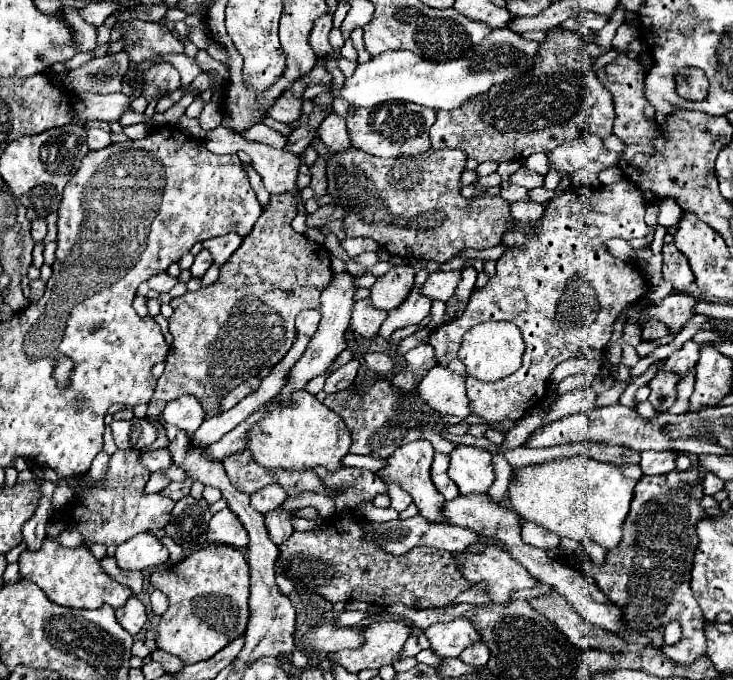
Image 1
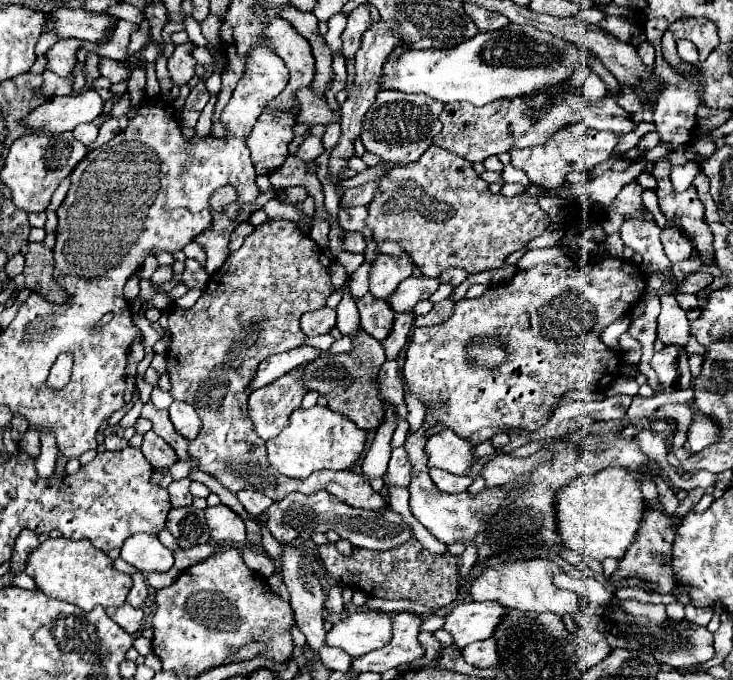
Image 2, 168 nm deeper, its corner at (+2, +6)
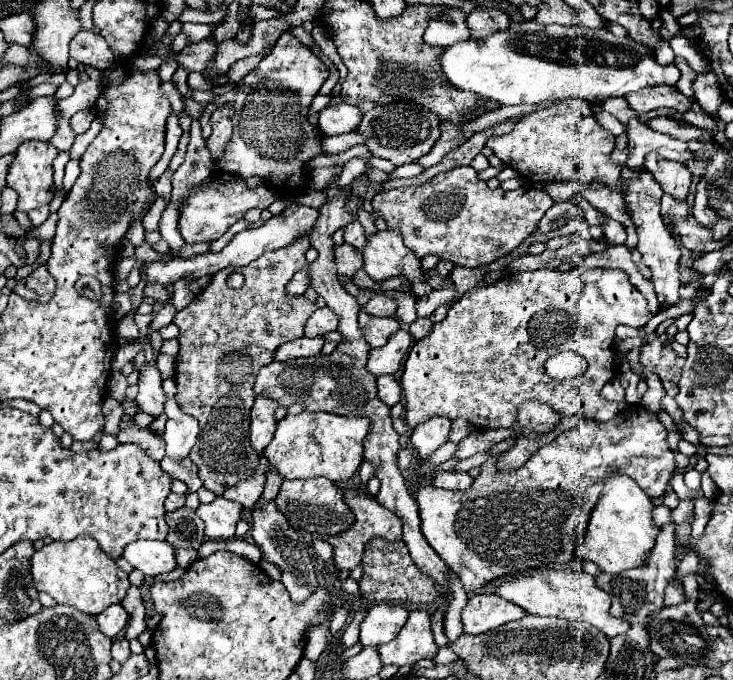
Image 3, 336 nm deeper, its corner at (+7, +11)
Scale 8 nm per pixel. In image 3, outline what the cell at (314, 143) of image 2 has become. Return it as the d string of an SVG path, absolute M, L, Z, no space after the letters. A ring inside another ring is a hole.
M349 132L349 134L339 134L339 136L323 136L323 140L321 140L321 148L327 154L341 154L355 144L363 144L363 136L359 136L359 132Z

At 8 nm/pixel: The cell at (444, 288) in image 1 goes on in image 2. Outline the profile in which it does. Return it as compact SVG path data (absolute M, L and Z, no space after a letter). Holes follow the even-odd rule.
M412 275L408 279L404 279L396 293L392 293L392 297L388 297L388 305L392 307L394 313L412 313L414 305L418 301L430 299L430 295L438 289L440 281L432 279L432 277L424 277L424 275Z

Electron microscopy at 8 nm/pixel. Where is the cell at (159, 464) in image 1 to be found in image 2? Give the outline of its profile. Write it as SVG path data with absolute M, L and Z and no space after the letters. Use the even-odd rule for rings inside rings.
M148 431L144 435L142 453L150 461L152 467L170 467L170 465L174 465L178 461L176 451L164 439L160 439L154 431Z

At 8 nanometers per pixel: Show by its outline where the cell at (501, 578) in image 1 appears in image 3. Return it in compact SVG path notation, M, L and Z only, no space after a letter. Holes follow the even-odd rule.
M539 568L535 574L529 576L517 576L509 582L495 588L497 596L521 606L527 614L535 616L557 616L567 620L583 620L599 628L607 638L613 638L617 634L625 634L631 624L621 618L613 618L609 614L611 598L607 592L599 590L595 584L595 578L587 572L573 572L573 570L555 570L555 568Z

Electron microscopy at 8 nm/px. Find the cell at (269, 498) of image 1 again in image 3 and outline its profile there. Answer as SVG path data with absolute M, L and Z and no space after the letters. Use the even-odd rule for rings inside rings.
M262 455L259 466L257 470L255 470L255 476L247 478L247 480L243 480L243 482L231 486L231 488L227 488L227 490L223 492L223 498L233 500L233 502L239 502L239 504L241 504L243 508L247 508L247 510L253 510L255 504L259 502L259 496L263 494L266 480L264 473L268 463L268 460Z

